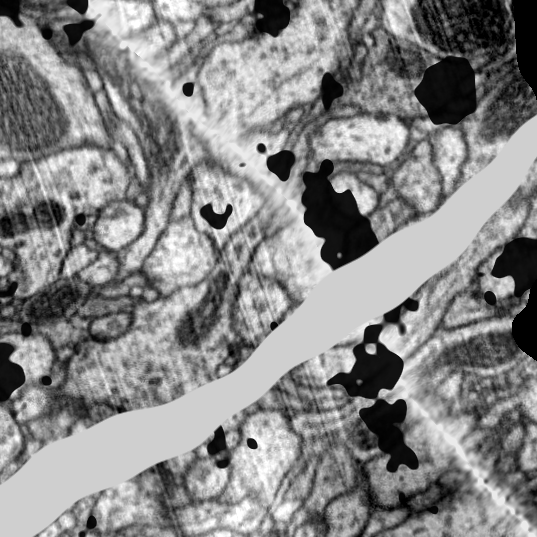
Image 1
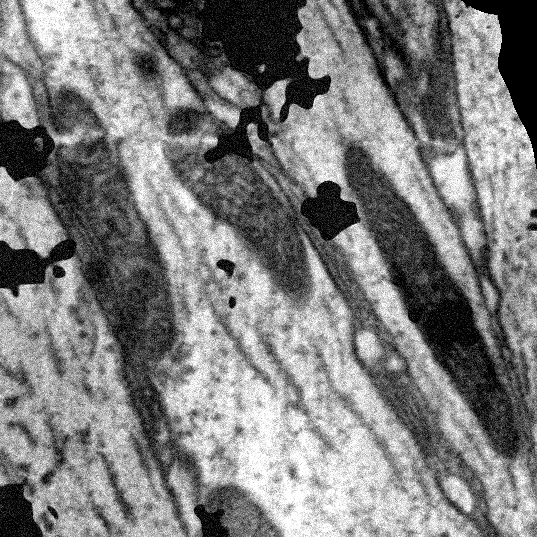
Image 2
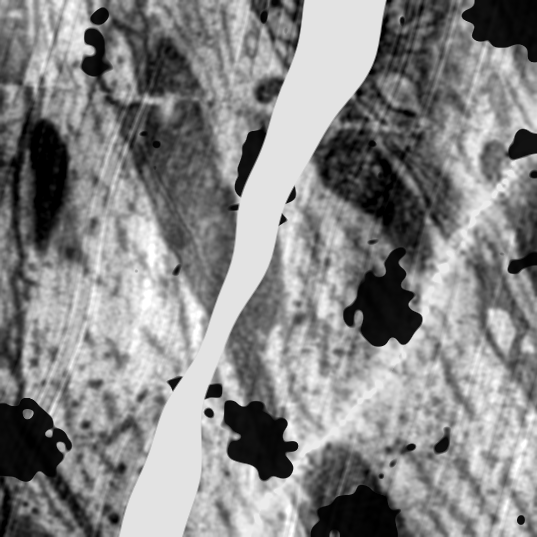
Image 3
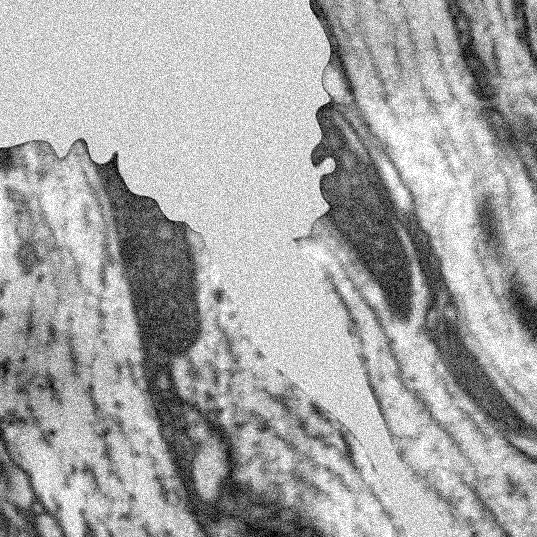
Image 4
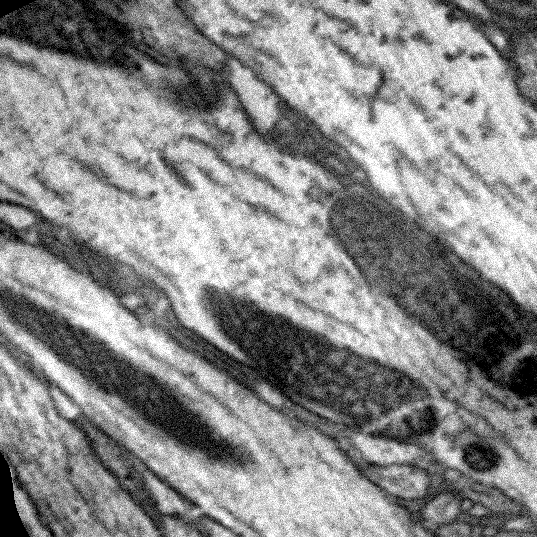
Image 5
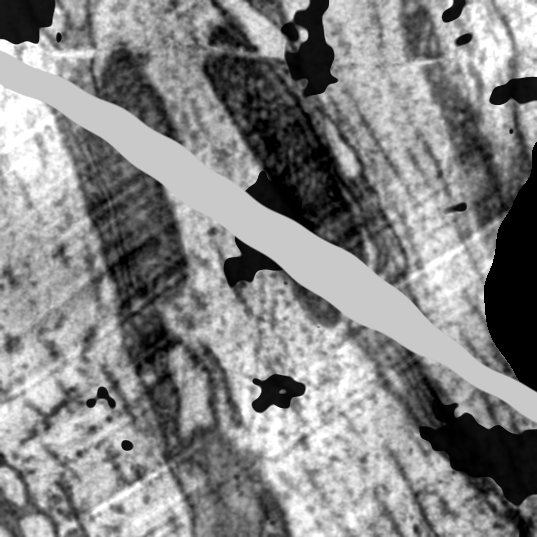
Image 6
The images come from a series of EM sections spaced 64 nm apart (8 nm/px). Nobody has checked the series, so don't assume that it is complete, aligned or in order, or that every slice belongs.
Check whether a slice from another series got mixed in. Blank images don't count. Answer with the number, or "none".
1

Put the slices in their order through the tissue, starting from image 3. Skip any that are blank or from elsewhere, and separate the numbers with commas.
3, 2, 5, 4, 6

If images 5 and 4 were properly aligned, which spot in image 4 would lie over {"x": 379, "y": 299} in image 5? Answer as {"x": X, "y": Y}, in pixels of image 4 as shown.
{"x": 195, "y": 243}

